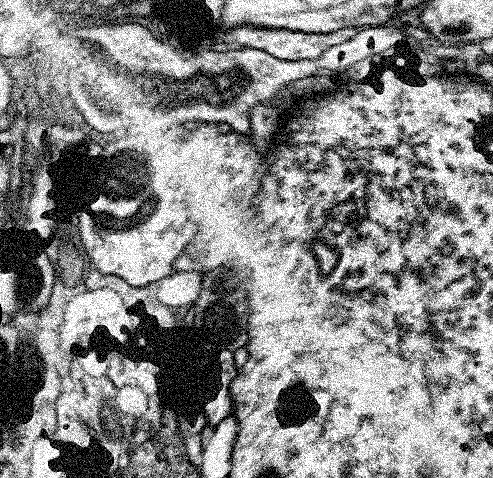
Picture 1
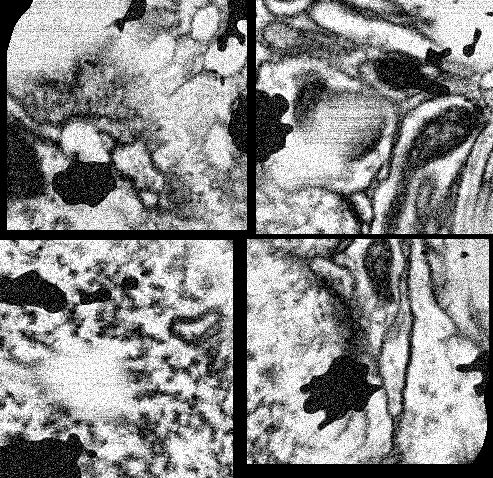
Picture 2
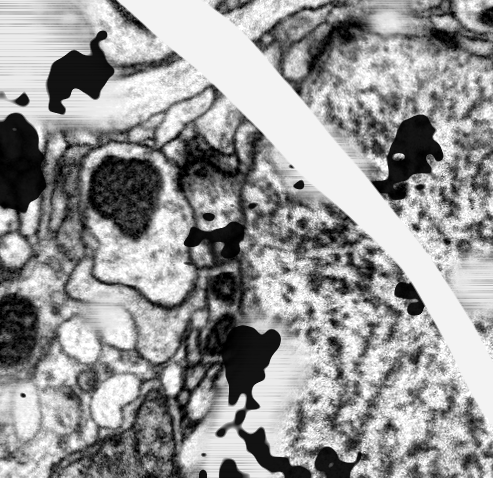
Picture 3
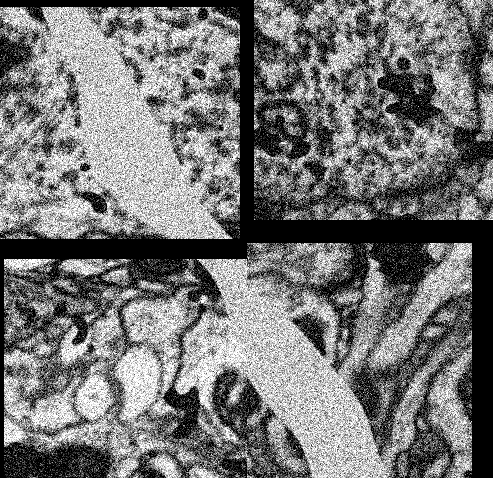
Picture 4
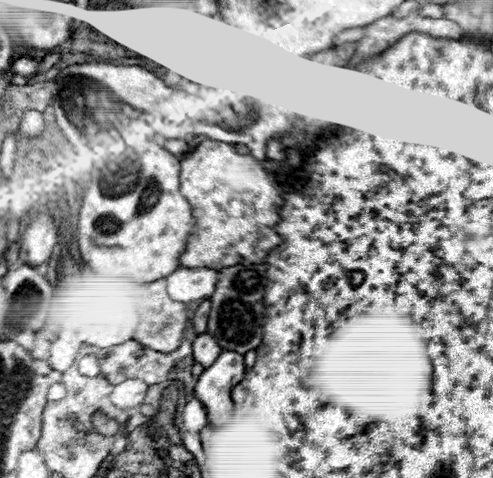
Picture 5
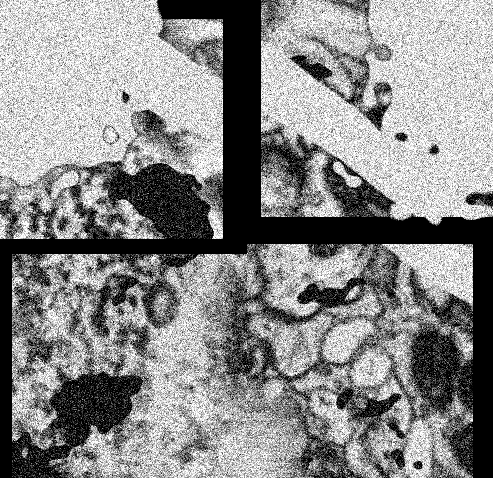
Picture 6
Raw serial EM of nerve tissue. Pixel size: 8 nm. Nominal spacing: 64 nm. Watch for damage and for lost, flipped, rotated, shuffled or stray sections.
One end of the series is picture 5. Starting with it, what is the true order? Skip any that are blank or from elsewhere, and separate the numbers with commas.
5, 1, 2, 4, 6, 3

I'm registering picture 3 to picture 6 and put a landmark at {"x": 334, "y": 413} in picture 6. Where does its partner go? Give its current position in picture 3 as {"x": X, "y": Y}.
{"x": 111, "y": 396}

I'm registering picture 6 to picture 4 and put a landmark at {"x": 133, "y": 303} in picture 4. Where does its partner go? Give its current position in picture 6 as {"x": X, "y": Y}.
{"x": 284, "y": 369}

